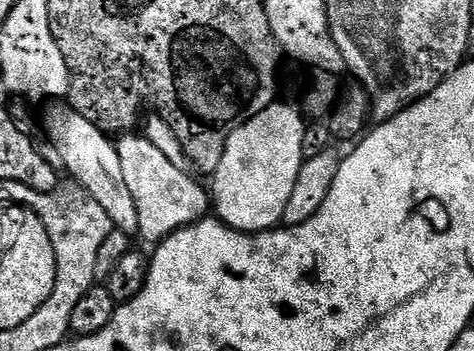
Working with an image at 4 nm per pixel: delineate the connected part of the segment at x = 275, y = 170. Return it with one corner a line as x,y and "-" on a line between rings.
275,101
229,135
210,184
212,205
222,222
246,234
271,230
281,222
306,159
305,122
295,104

